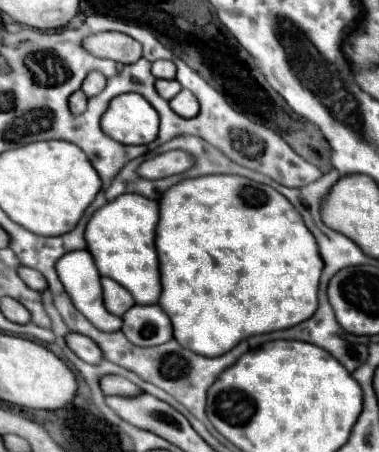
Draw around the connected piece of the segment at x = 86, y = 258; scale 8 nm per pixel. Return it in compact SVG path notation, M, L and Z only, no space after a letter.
M86 249L66 253L66 255L56 263L56 271L58 271L58 277L60 277L66 293L68 293L70 299L74 301L76 309L80 309L80 313L84 313L100 331L118 331L118 329L122 327L122 317L112 315L112 313L104 307L100 273L98 273L98 269L96 269L96 263L94 263L92 255L90 255Z

